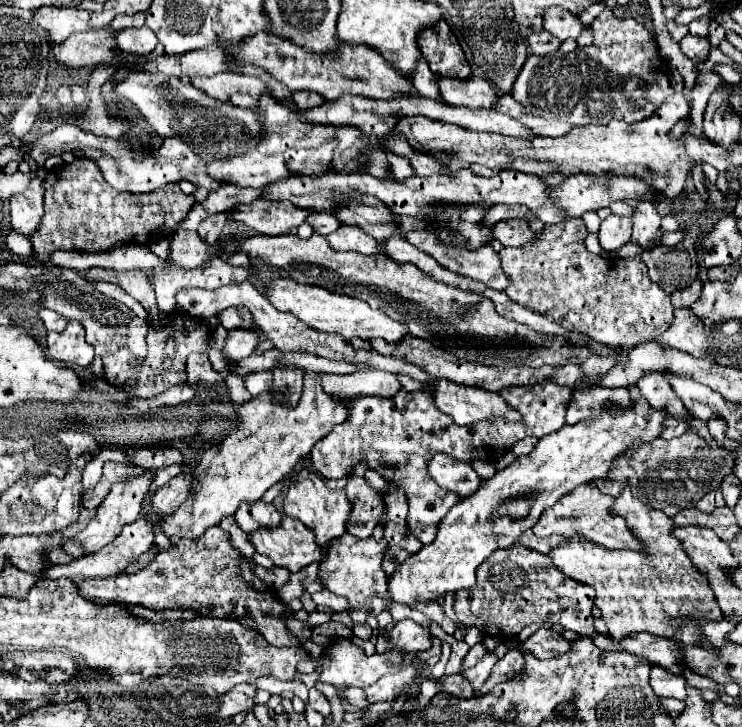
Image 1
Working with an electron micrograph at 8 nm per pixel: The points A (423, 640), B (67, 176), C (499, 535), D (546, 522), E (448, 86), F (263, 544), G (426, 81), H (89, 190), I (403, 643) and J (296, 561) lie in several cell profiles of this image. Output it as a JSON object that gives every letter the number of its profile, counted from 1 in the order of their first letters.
{"A":1,"B":2,"C":3,"D":4,"E":5,"F":6,"G":7,"H":2,"I":1,"J":6}

